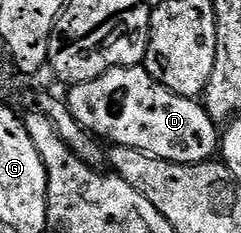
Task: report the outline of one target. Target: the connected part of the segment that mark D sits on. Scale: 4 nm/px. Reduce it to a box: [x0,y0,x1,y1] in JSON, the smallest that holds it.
[67,67,218,165]

